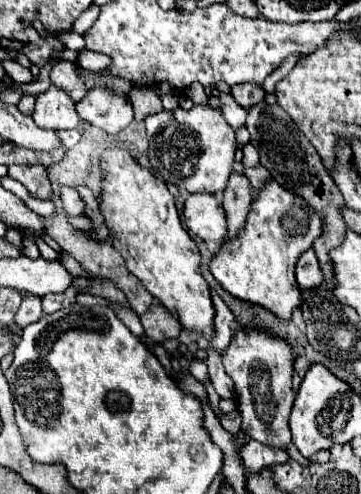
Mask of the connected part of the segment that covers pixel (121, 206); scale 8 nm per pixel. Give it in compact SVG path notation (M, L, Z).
M109 147L101 157L101 169L105 171L101 215L111 231L113 247L125 257L127 269L139 277L143 287L157 297L169 313L175 313L183 329L211 337L215 309L207 281L199 273L201 255L179 221L173 195L163 181L139 167L127 149Z

